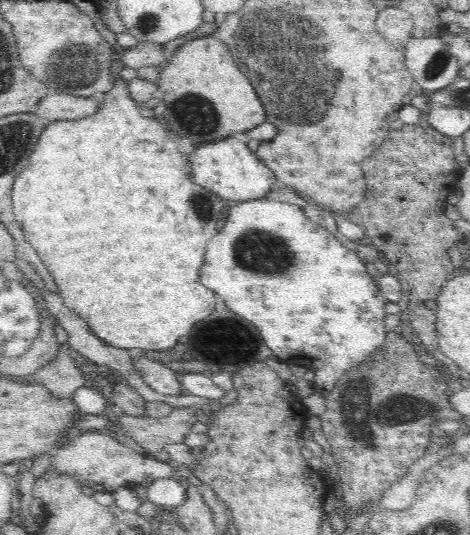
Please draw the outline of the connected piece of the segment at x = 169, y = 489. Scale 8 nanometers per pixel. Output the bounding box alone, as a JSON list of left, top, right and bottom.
[147,476,186,510]

